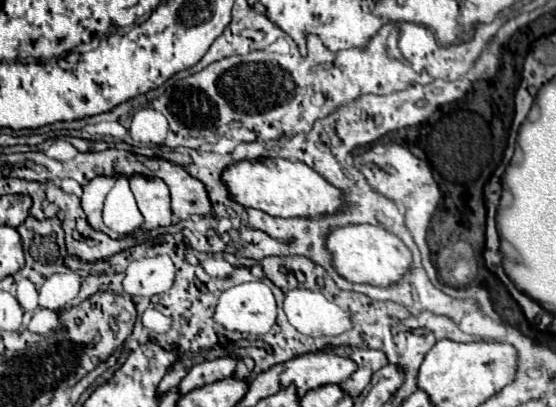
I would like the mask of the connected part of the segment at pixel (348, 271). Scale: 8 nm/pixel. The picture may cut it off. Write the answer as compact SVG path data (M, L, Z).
M348 225L328 235L328 249L334 255L334 269L354 283L370 283L374 287L396 285L412 269L410 249L392 233L372 225Z

